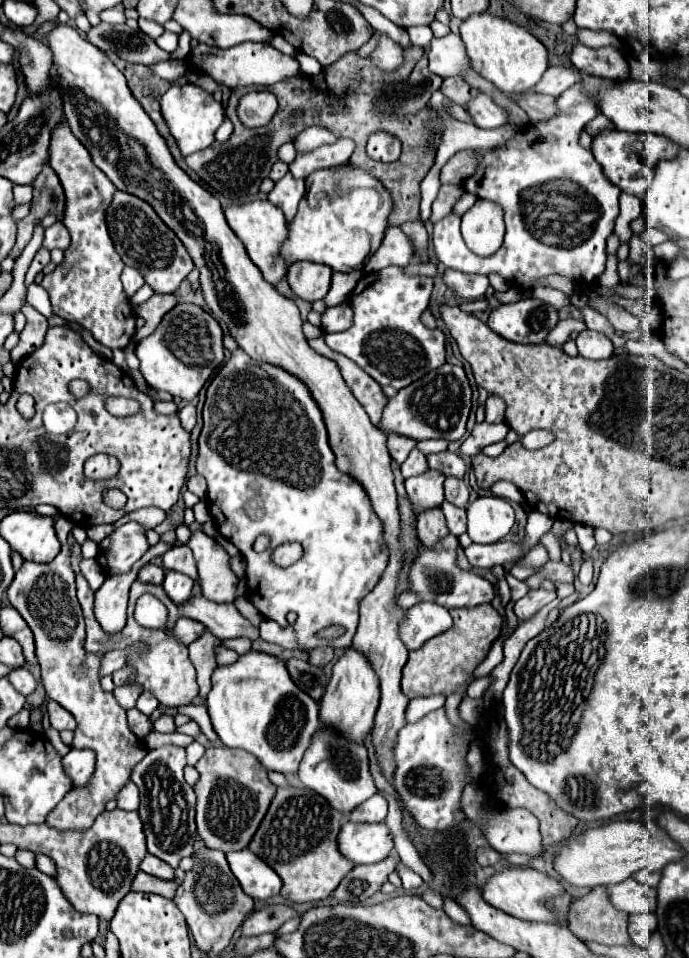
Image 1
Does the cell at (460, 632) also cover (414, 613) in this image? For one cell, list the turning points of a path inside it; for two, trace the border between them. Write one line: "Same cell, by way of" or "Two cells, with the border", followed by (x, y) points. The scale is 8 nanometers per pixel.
Two cells, with the border (410, 652), (420, 649), (427, 641), (446, 633), (453, 627), (453, 618), (449, 610)

